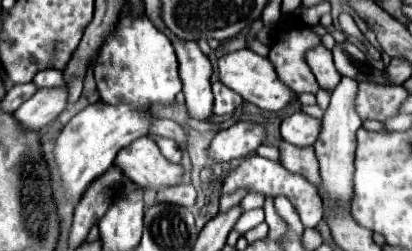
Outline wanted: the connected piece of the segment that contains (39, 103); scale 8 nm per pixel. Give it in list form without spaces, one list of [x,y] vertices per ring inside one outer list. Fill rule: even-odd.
[[[42,88],[32,98],[28,98],[16,112],[16,120],[26,130],[40,130],[52,122],[68,104],[66,88]]]

